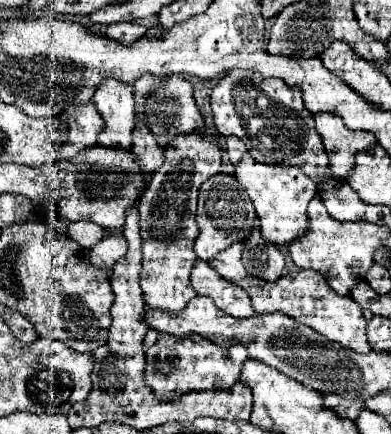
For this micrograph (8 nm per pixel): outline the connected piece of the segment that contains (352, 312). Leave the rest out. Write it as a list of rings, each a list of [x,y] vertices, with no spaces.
[[[234,243],[226,251],[218,253],[216,259],[210,261],[210,265],[224,279],[238,283],[240,287],[244,287],[250,293],[256,313],[280,311],[284,315],[294,317],[298,323],[312,327],[326,339],[334,339],[336,343],[342,343],[342,347],[346,347],[346,349],[358,351],[362,355],[368,355],[372,351],[372,347],[366,339],[366,323],[368,321],[364,319],[358,303],[352,297],[334,295],[334,291],[330,291],[330,285],[322,279],[322,275],[318,275],[318,271],[292,271],[292,273],[280,277],[278,281],[270,283],[270,281],[248,275],[242,265],[240,253],[242,253],[242,243]]]

